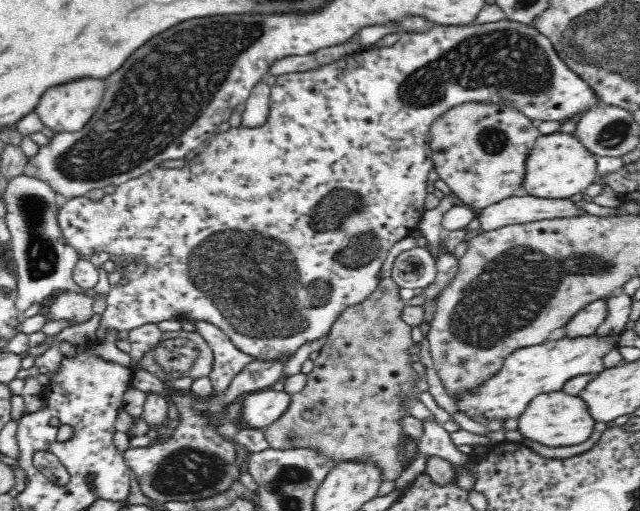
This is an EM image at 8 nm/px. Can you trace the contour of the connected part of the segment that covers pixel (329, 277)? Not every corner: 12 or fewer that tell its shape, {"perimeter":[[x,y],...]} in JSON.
{"perimeter":[[531,24],[277,75],[59,209],[132,256],[95,331],[194,318],[285,364],[418,230],[437,116],[601,104]]}

